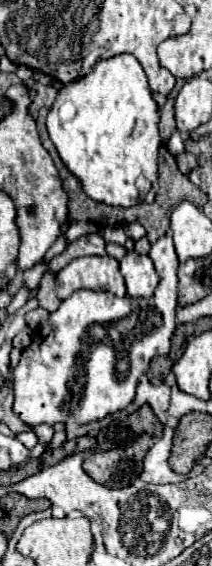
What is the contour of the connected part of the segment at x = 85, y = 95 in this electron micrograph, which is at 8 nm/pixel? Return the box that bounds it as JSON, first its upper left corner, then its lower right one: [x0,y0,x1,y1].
[46,53,158,207]

